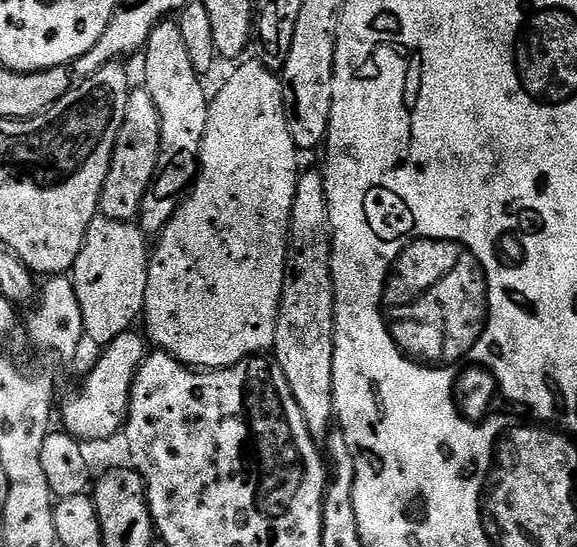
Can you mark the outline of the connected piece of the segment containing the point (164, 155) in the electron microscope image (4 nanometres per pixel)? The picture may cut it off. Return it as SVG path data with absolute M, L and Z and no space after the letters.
M172 18L164 19L151 33L151 37L145 42L143 56L145 55L145 83L144 90L151 93L155 101L155 109L159 109L161 118L161 152L157 162L157 176L145 195L139 216L139 226L146 233L160 233L173 219L173 214L181 206L182 196L192 188L201 162L201 142L203 133L207 129L207 117L209 116L210 96L205 96L205 87L202 76L197 74L195 65L191 65L191 56L187 53L187 45L183 42L180 22Z

